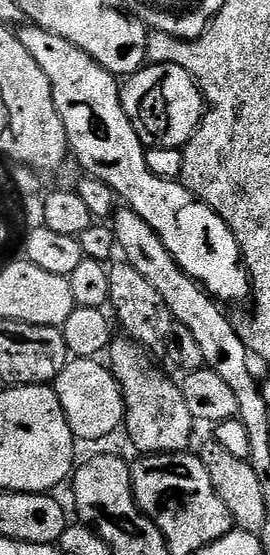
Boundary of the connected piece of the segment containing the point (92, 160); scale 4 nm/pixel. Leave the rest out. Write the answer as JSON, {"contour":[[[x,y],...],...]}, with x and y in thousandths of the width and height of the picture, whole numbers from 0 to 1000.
{"contour":[[[81,47],[63,52],[59,63],[67,74],[133,105],[133,119],[163,126],[178,148],[200,164],[200,182],[207,198],[237,220],[244,236],[244,258],[256,272],[289,286],[289,295],[307,303],[319,317],[352,317],[370,328],[385,328],[422,344],[426,355],[463,373],[504,378],[563,414],[607,436],[615,449],[652,465],[652,472],[681,485],[715,505],[730,505],[796,541],[841,544],[837,541],[911,541],[922,542],[933,533],[926,515],[926,492],[915,490],[907,474],[896,465],[896,452],[859,422],[859,414],[785,378],[752,360],[696,344],[685,332],[656,324],[611,324],[578,321],[563,306],[548,306],[541,290],[541,261],[504,241],[474,205],[459,205],[452,189],[452,162],[441,146],[370,112],[356,112],[296,83],[252,76],[189,58],[167,58],[159,50],[137,47]]]}

